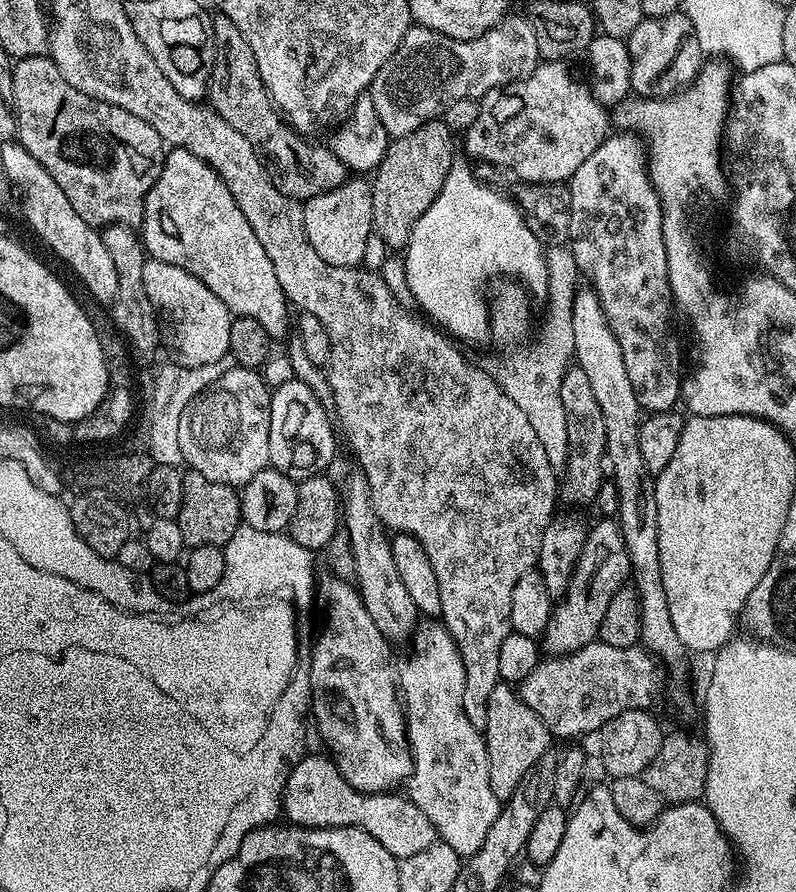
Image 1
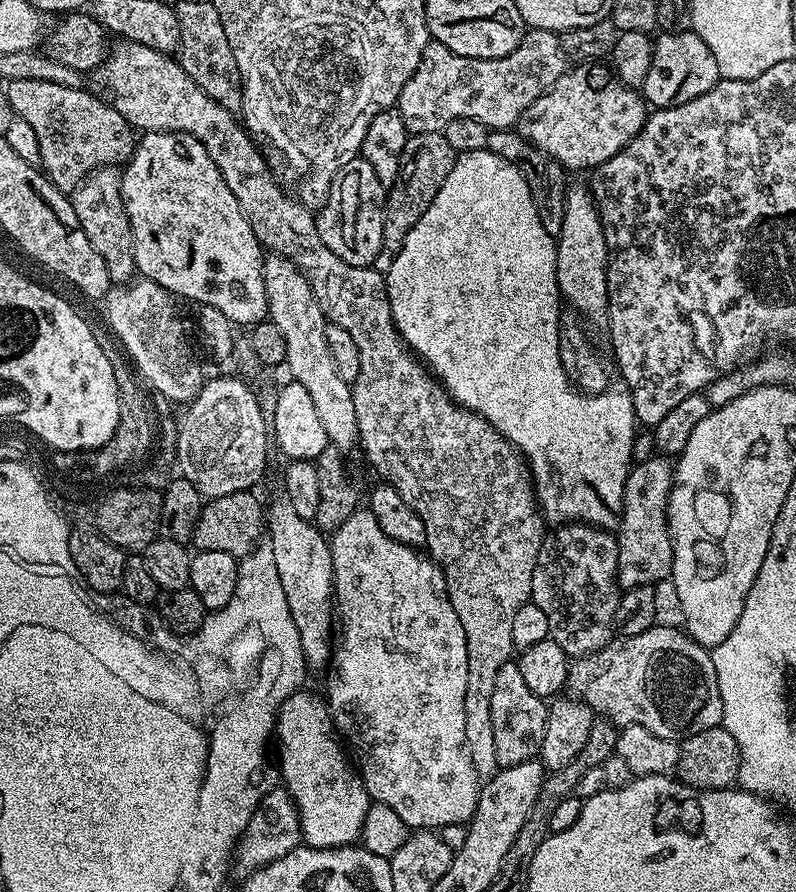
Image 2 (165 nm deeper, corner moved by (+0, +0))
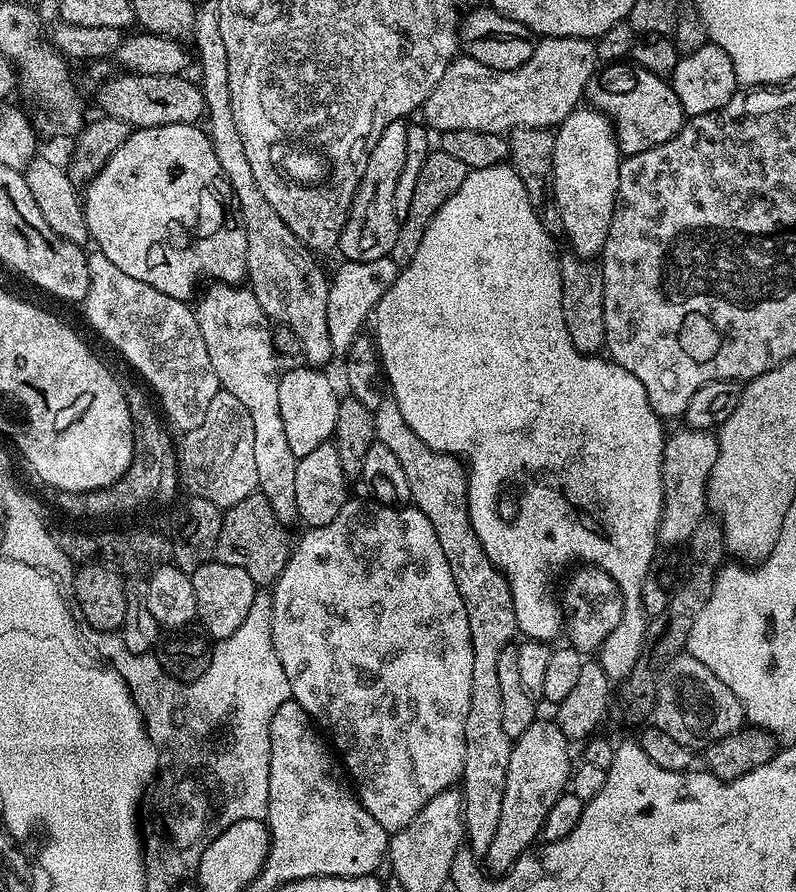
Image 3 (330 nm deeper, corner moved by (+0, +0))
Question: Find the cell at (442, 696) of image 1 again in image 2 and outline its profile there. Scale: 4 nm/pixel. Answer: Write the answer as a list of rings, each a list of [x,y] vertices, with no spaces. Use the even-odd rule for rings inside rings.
[[[357,510],[350,514],[350,518],[346,518],[346,522],[342,522],[342,526],[331,533],[330,543],[334,612],[338,617],[338,647],[334,652],[334,667],[331,669],[332,677],[328,680],[326,703],[331,709],[337,733],[346,741],[369,797],[375,803],[385,804],[394,810],[409,830],[439,830],[451,824],[467,825],[478,806],[482,778],[474,770],[474,762],[470,762],[470,750],[466,746],[466,630],[462,630],[462,622],[458,622],[458,614],[454,614],[454,606],[448,601],[444,571],[423,551],[402,542],[394,542],[394,538],[382,534],[382,526],[378,526],[371,510]]]

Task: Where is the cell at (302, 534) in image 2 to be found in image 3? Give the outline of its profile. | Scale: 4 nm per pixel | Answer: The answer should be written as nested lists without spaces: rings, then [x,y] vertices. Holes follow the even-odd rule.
[[[212,282],[205,288],[208,289],[205,290],[204,297],[202,292],[194,304],[198,330],[202,332],[202,342],[206,342],[206,354],[210,354],[210,362],[214,366],[214,374],[218,374],[221,389],[234,394],[234,398],[238,398],[238,402],[242,402],[242,406],[246,406],[246,411],[250,413],[250,422],[254,426],[257,489],[266,498],[266,502],[270,502],[270,510],[274,510],[274,514],[284,525],[292,526],[292,523],[295,525],[298,520],[298,502],[294,502],[294,470],[298,457],[294,454],[294,450],[290,450],[290,442],[286,438],[286,426],[282,422],[282,410],[278,410],[278,386],[282,368],[276,365],[278,357],[272,344],[273,325],[262,310],[262,306],[258,306],[258,298],[254,298],[251,287]]]

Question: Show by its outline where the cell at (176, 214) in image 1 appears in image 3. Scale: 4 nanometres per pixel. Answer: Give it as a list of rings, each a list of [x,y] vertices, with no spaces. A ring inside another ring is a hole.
[[[175,124],[174,126],[154,126],[153,128],[138,128],[129,131],[126,142],[122,142],[122,146],[118,146],[118,150],[114,150],[110,162],[106,162],[102,166],[102,170],[96,177],[87,181],[85,188],[88,189],[83,189],[82,203],[91,243],[94,245],[95,251],[105,255],[123,273],[138,278],[140,282],[146,282],[147,285],[168,294],[171,298],[185,302],[191,301],[197,295],[196,283],[199,280],[235,284],[237,286],[245,283],[248,275],[248,267],[246,266],[246,230],[244,229],[244,223],[240,221],[240,210],[236,207],[236,195],[232,193],[232,187],[228,179],[224,177],[222,166],[218,166],[214,146],[208,140],[207,131],[203,127],[196,124]]]

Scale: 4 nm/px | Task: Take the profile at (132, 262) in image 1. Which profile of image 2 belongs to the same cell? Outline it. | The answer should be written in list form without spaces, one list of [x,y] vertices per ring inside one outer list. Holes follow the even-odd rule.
[[[116,166],[99,168],[85,176],[84,181],[70,194],[74,214],[78,214],[78,222],[86,238],[90,238],[90,246],[94,246],[102,262],[106,262],[108,278],[112,282],[128,282],[137,275],[130,218],[120,193],[121,175],[121,169]]]

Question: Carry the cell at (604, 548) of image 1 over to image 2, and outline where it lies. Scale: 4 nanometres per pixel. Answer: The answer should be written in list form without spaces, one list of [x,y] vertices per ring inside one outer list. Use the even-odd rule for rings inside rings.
[[[659,454],[652,455],[648,460],[633,463],[626,478],[626,490],[624,491],[624,508],[618,517],[618,535],[616,545],[618,546],[618,570],[616,571],[616,582],[621,589],[641,588],[647,584],[659,585],[659,580],[667,581],[672,575],[672,535],[668,529],[668,499],[672,489],[672,478],[674,475],[674,464],[669,457]]]

